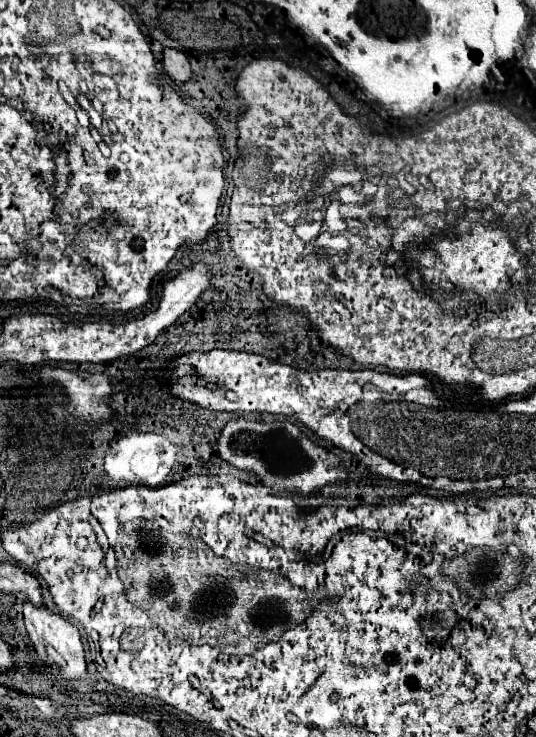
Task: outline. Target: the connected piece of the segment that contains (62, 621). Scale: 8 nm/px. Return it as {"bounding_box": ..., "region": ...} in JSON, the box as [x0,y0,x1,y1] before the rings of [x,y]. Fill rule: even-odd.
{"bounding_box":[24,600,86,678],"region":[[[24,600],[24,622],[26,622],[28,636],[34,644],[34,650],[44,662],[48,662],[50,666],[54,666],[54,662],[58,662],[56,666],[64,678],[86,676],[86,662],[84,662],[84,648],[82,648],[80,632],[72,622],[68,622],[66,618],[62,618],[60,614],[56,614],[44,606],[32,606],[32,602],[28,602],[28,600]]]}

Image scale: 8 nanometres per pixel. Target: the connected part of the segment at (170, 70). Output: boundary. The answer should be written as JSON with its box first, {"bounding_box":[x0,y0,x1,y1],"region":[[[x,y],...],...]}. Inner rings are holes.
{"bounding_box":[164,50,192,82],"region":[[[164,50],[164,68],[166,74],[178,82],[188,82],[192,78],[192,68],[186,54],[178,50]]]}

